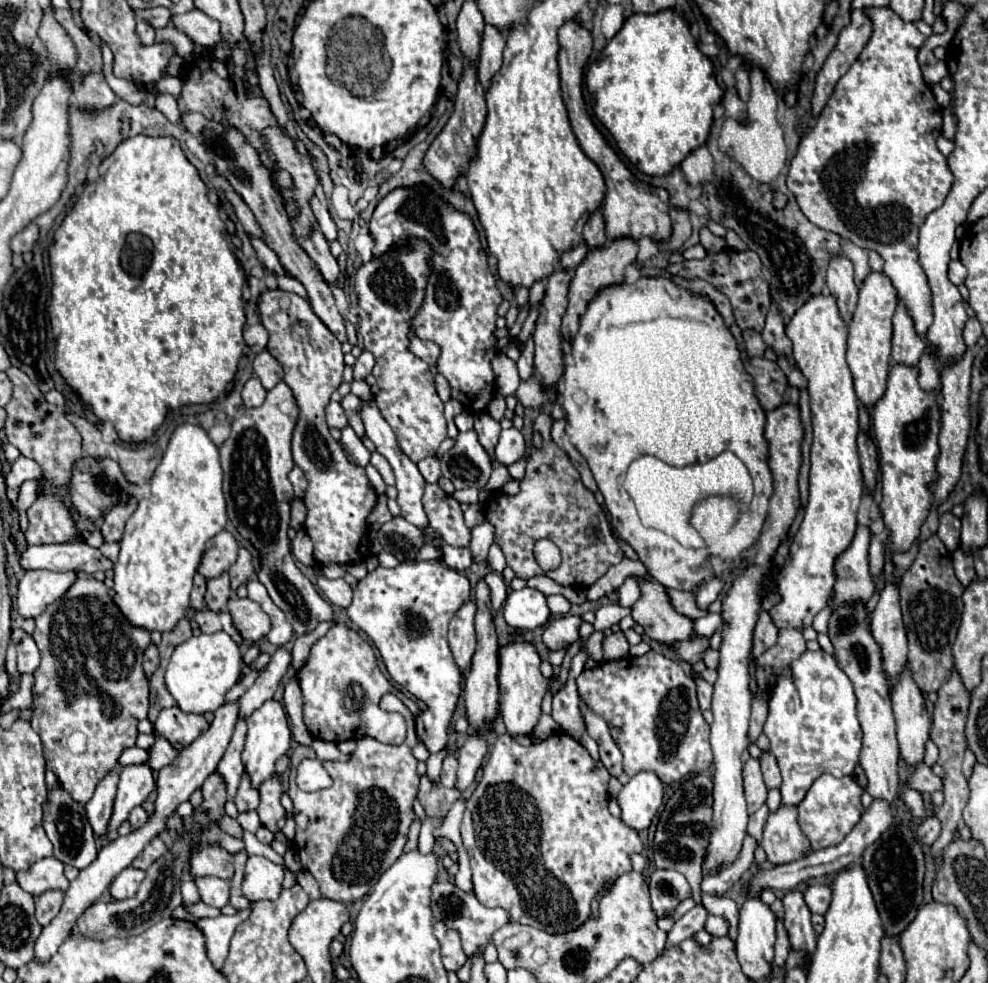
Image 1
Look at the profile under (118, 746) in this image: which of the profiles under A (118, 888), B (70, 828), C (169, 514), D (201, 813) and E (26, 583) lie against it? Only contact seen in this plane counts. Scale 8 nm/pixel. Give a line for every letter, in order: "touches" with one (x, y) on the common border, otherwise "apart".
A: apart
B: touches (70, 794)
C: touches (126, 616)
D: apart
E: touches (58, 598)

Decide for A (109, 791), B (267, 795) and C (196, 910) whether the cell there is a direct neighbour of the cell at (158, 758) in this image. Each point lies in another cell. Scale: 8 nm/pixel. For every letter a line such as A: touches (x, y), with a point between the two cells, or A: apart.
A: apart
B: apart
C: apart

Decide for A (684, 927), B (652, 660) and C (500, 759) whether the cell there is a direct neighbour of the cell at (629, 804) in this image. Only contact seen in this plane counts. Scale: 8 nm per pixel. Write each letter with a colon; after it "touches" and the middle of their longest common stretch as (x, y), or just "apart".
A: apart
B: touches (652, 771)
C: touches (629, 825)

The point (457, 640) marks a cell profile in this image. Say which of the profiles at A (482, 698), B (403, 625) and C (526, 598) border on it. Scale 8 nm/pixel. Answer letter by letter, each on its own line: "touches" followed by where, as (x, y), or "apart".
A: touches (475, 632)
B: touches (448, 640)
C: apart

